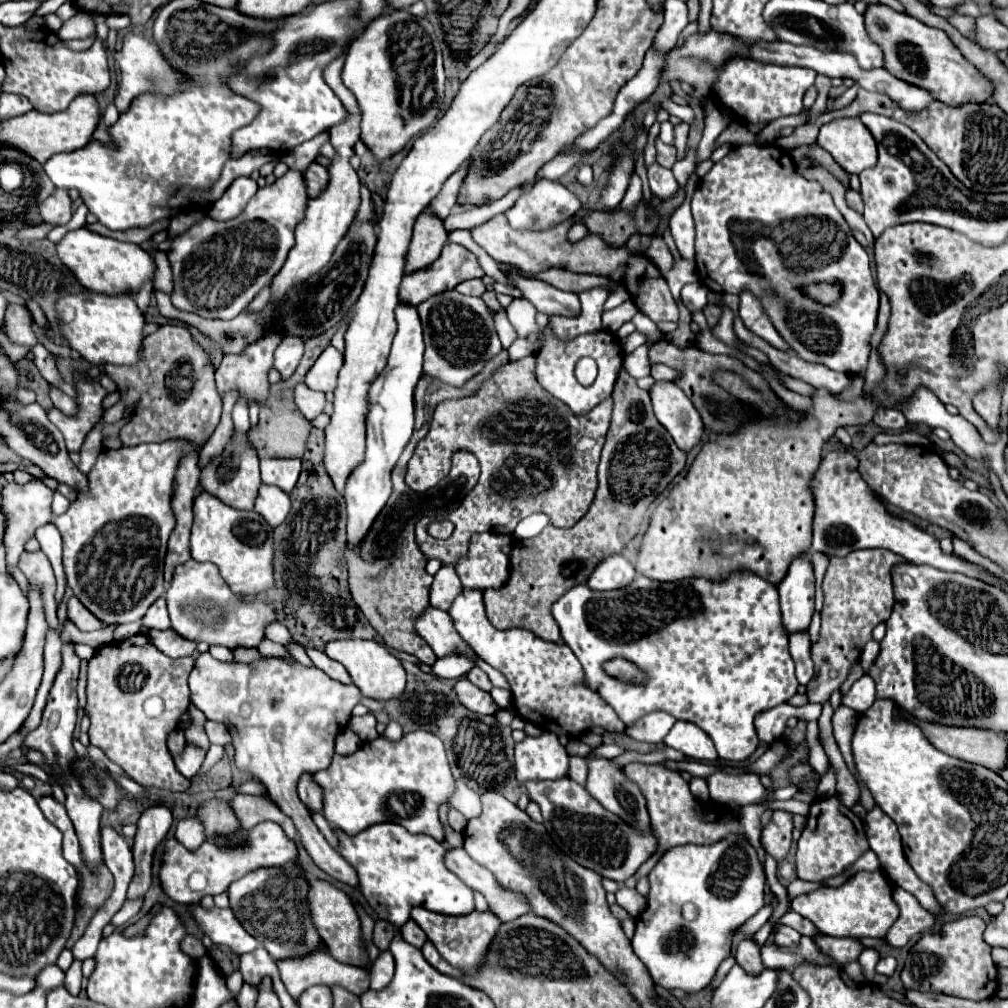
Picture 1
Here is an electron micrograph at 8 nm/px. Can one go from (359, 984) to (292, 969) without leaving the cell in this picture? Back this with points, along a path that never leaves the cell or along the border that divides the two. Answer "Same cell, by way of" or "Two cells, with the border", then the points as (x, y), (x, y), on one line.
Same cell, by way of (326, 973)

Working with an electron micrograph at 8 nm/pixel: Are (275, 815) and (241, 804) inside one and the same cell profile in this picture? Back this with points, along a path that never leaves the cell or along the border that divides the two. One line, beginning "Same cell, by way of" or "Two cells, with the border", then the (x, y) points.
Same cell, by way of (258, 809)

